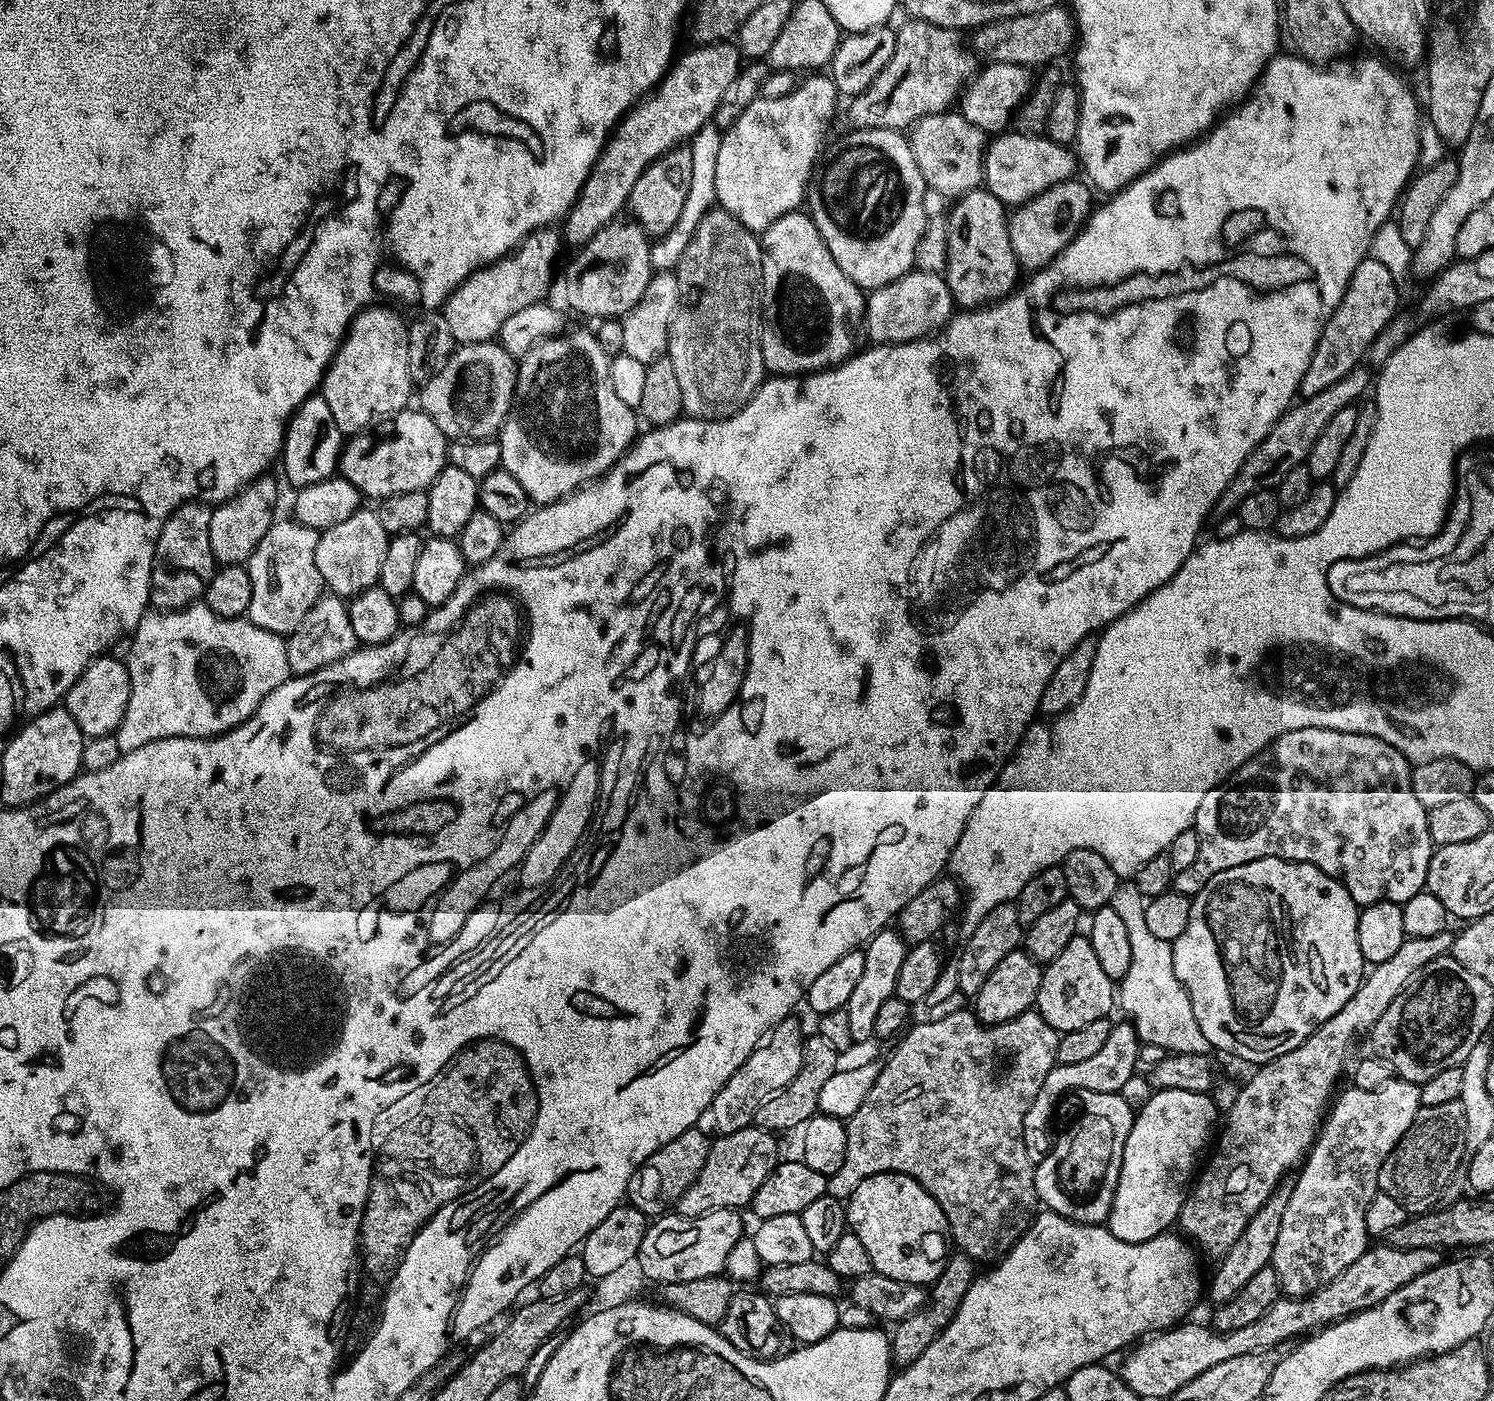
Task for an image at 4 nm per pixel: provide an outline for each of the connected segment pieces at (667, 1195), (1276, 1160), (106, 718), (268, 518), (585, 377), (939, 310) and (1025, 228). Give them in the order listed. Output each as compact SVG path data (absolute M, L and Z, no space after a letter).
M699 1127L686 1130L678 1134L674 1142L666 1142L666 1146L650 1154L650 1158L646 1158L644 1165L637 1168L630 1178L626 1193L627 1203L649 1218L667 1213L676 1201L682 1198L682 1194L692 1185L694 1178L698 1178L702 1166L706 1166L710 1136L700 1131Z
M1448 930L1433 937L1405 938L1389 960L1375 965L1365 975L1350 1002L1334 1018L1322 1022L1302 1046L1259 1065L1253 1071L1256 1073L1239 1085L1234 1102L1226 1109L1228 1121L1216 1148L1217 1156L1204 1173L1199 1173L1180 1211L1179 1231L1201 1253L1219 1258L1228 1252L1246 1230L1246 1222L1262 1210L1272 1191L1287 1177L1284 1175L1305 1159L1333 1099L1332 1087L1348 1060L1352 1043L1363 1032L1371 1033L1378 1018L1386 1014L1386 1006L1431 960L1451 953L1453 939Z
M112 654L97 656L84 667L82 674L70 686L64 696L62 707L78 722L85 737L110 736L120 729L126 706L130 702L130 674L123 659L115 660Z
M272 474L259 476L230 500L212 508L210 518L210 550L217 565L244 564L254 554L262 534L270 530L274 522L272 503L276 500L276 480Z
M565 331L559 336L550 336L546 340L539 340L532 345L523 356L519 357L516 369L516 394L514 397L514 407L503 417L502 423L498 428L498 439L500 442L500 462L503 468L514 478L518 478L522 490L526 490L529 501L533 505L543 506L553 504L555 500L563 500L565 496L572 495L573 492L601 479L604 473L609 472L617 462L624 457L624 453L632 447L637 435L636 422L638 423L637 413L618 394L614 394L614 386L610 382L608 366L610 357L607 352L602 350L602 346L596 340L595 331L571 332Z
M913 270L867 293L862 328L868 331L872 344L905 344L939 332L953 315L954 301L943 275Z
M1073 178L1061 184L1055 184L1050 191L1019 205L1013 211L1016 213L1008 216L1010 246L1014 250L1016 261L1021 269L1043 268L1075 238L1076 233L1084 227L1093 211L1094 203L1092 204L1091 195L1093 196L1093 193L1083 179Z

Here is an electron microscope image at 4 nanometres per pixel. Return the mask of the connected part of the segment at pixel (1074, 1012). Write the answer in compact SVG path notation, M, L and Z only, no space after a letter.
M1078 934L1070 942L1066 942L1066 950L1058 954L1043 969L1040 977L1040 989L1036 995L1035 1007L1038 1009L1041 1018L1049 1024L1055 1032L1061 1034L1070 1030L1079 1030L1089 1022L1098 1022L1109 1015L1113 1004L1114 1008L1114 981L1106 978L1098 958L1094 954L1094 946L1090 946L1087 935Z

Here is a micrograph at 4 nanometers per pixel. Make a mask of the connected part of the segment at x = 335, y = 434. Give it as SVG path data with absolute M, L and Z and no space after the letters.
M313 394L296 408L296 413L288 420L284 429L284 450L282 465L284 476L299 490L306 486L314 486L314 482L329 480L337 475L340 467L340 453L346 443L345 433L338 430L338 422L334 422L334 414L330 414L330 406L326 406L323 395Z

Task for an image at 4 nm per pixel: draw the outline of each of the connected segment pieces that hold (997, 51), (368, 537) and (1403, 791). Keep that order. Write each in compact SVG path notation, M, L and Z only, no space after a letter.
M1063 6L1047 8L1034 14L1011 16L1005 20L995 20L989 24L981 24L971 33L970 48L981 61L997 64L1048 64L1056 60L1064 51L1073 47L1077 39L1076 21L1069 9Z
M361 510L350 514L346 522L323 529L318 538L314 562L318 562L318 574L322 574L327 591L341 598L351 598L367 588L379 585L379 570L390 537L382 530L379 511Z
M1303 728L1282 734L1278 739L1272 741L1263 752L1259 752L1254 759L1246 761L1224 783L1214 790L1210 790L1210 794L1206 794L1206 798L1202 798L1202 806L1198 806L1194 825L1194 830L1200 839L1198 858L1194 858L1194 862L1191 866L1186 866L1186 870L1173 875L1172 888L1177 892L1194 897L1202 890L1202 886L1206 886L1206 882L1210 882L1210 878L1214 878L1214 874L1222 874L1222 870L1230 870L1234 866L1242 866L1246 862L1254 862L1258 858L1273 856L1283 860L1303 860L1306 864L1318 866L1318 870L1330 874L1335 880L1344 884L1358 906L1367 906L1379 900L1389 900L1403 906L1415 895L1425 891L1426 874L1434 851L1428 825L1428 809L1422 806L1422 802L1418 802L1412 789L1412 769L1413 765L1394 745L1382 738L1374 738L1370 734L1343 732L1329 728Z

